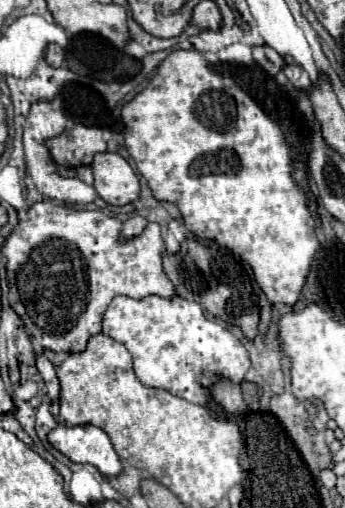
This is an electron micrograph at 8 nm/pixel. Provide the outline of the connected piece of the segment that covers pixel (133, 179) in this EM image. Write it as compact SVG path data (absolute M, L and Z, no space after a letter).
M97 153L91 171L97 195L109 205L127 205L139 197L139 179L119 153Z

